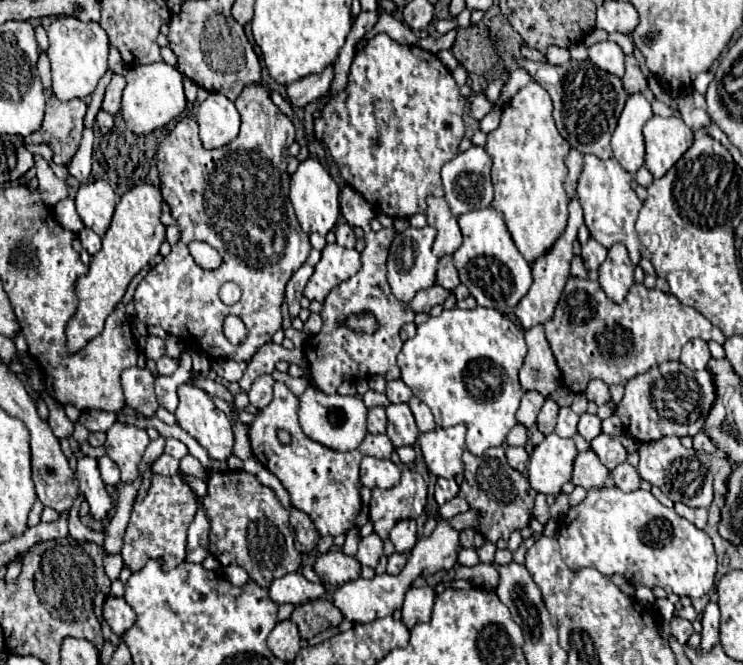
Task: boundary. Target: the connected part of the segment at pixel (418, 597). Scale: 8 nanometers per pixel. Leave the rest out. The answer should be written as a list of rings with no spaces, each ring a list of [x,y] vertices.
[[[432,586],[410,588],[406,592],[404,606],[402,606],[402,622],[406,624],[406,628],[412,630],[418,622],[430,620],[432,606],[434,606],[434,588]]]

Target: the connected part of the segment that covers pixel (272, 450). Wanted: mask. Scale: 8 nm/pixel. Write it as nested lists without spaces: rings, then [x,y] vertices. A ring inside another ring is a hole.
[[[276,382],[272,402],[264,410],[260,410],[258,418],[250,424],[252,452],[260,460],[260,464],[266,466],[272,474],[276,474],[278,480],[284,484],[284,488],[290,492],[292,506],[306,512],[312,518],[320,536],[346,534],[354,526],[354,520],[362,508],[360,500],[362,482],[358,478],[362,458],[364,456],[390,458],[394,446],[386,434],[376,436],[368,434],[356,450],[338,452],[326,448],[310,440],[302,432],[296,412],[298,412],[298,398],[286,388],[286,384]],[[278,430],[286,430],[292,436],[292,440],[288,444],[282,444],[278,440]]]

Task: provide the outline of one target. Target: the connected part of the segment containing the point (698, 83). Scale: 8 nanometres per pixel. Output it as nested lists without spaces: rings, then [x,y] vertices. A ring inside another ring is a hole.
[[[706,70],[706,72],[700,72],[696,78],[694,78],[694,88],[698,88],[698,92],[702,92],[702,94],[706,94],[706,88],[708,88],[708,84],[710,84],[710,80],[714,78],[714,74],[712,74],[712,70]]]

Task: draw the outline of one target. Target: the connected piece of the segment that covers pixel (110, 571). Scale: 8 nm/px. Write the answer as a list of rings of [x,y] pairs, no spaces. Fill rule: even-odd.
[[[104,554],[104,570],[110,580],[116,580],[120,576],[122,566],[124,566],[124,562],[122,562],[120,554]]]

